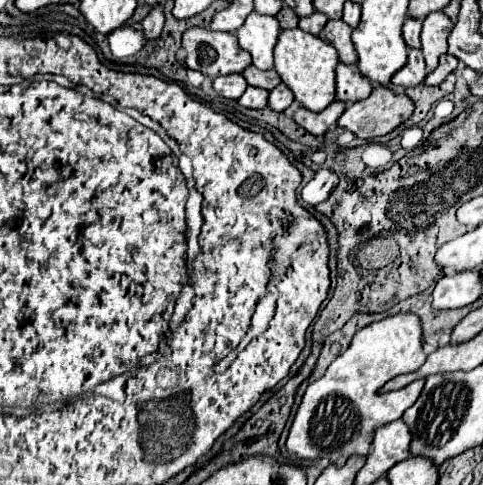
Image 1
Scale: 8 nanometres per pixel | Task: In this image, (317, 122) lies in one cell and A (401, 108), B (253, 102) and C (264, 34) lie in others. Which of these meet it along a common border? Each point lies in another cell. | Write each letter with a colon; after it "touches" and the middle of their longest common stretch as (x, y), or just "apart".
A: touches (340, 114)
B: apart
C: apart

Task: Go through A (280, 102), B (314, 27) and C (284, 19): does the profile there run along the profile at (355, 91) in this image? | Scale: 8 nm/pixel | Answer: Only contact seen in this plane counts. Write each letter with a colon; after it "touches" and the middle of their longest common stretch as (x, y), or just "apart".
A: apart
B: apart
C: apart

